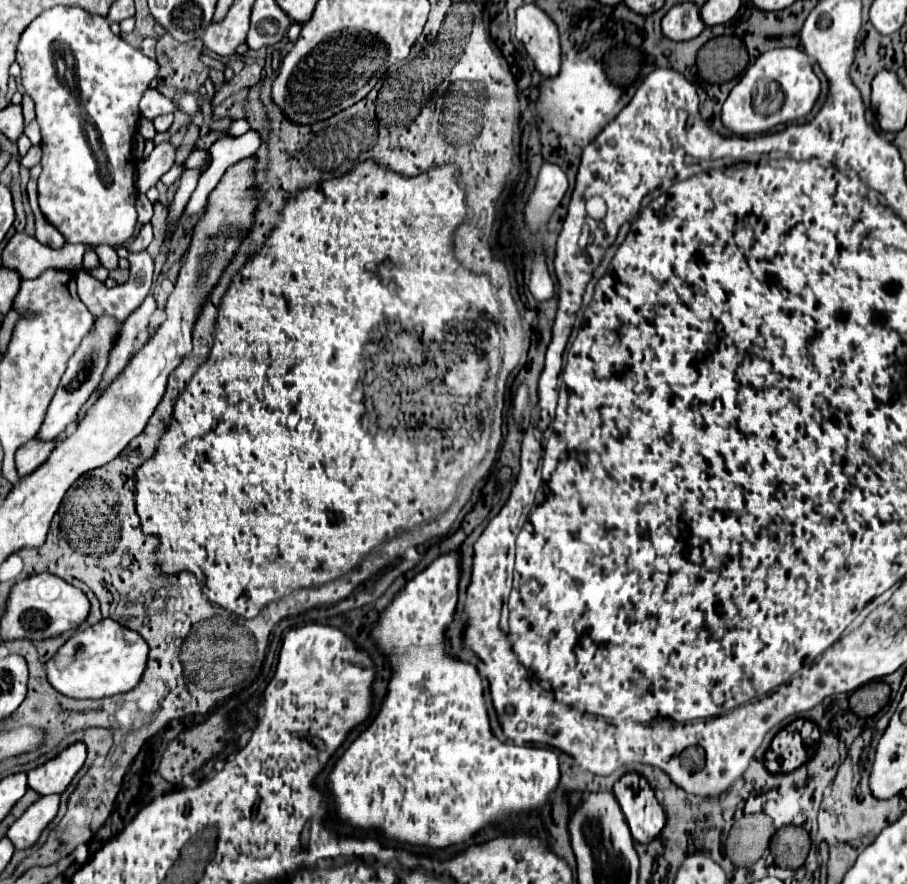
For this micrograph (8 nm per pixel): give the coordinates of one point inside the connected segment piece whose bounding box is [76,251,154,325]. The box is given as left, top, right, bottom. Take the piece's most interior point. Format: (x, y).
(120, 301)

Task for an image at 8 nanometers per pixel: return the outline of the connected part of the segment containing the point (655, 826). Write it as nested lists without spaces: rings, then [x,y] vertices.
[[[628,773],[628,777],[622,777],[614,785],[614,795],[626,815],[634,841],[652,843],[654,837],[658,837],[658,833],[664,829],[666,813],[662,805],[658,805],[658,799],[654,797],[654,791],[646,779],[636,777],[634,781],[630,775],[634,773]]]

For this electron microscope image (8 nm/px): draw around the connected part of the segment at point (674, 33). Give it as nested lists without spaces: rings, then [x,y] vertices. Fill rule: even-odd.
[[[692,1],[674,5],[662,19],[662,33],[672,41],[688,41],[702,33],[704,21],[700,15],[700,7]]]

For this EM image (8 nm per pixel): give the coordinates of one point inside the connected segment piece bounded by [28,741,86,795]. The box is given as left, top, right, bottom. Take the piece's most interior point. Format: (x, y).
(53, 777)

